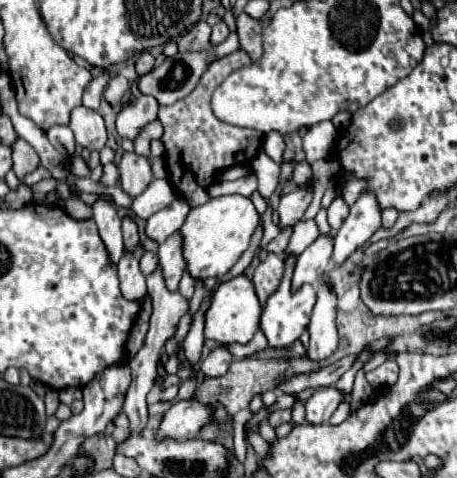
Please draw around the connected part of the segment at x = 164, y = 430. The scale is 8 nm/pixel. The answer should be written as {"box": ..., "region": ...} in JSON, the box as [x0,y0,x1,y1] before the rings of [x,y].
{"box":[156,399,212,441],"region":[[[196,399],[174,403],[162,417],[162,423],[156,431],[156,439],[176,439],[186,441],[194,439],[200,427],[212,421],[212,409],[198,403]]]}

